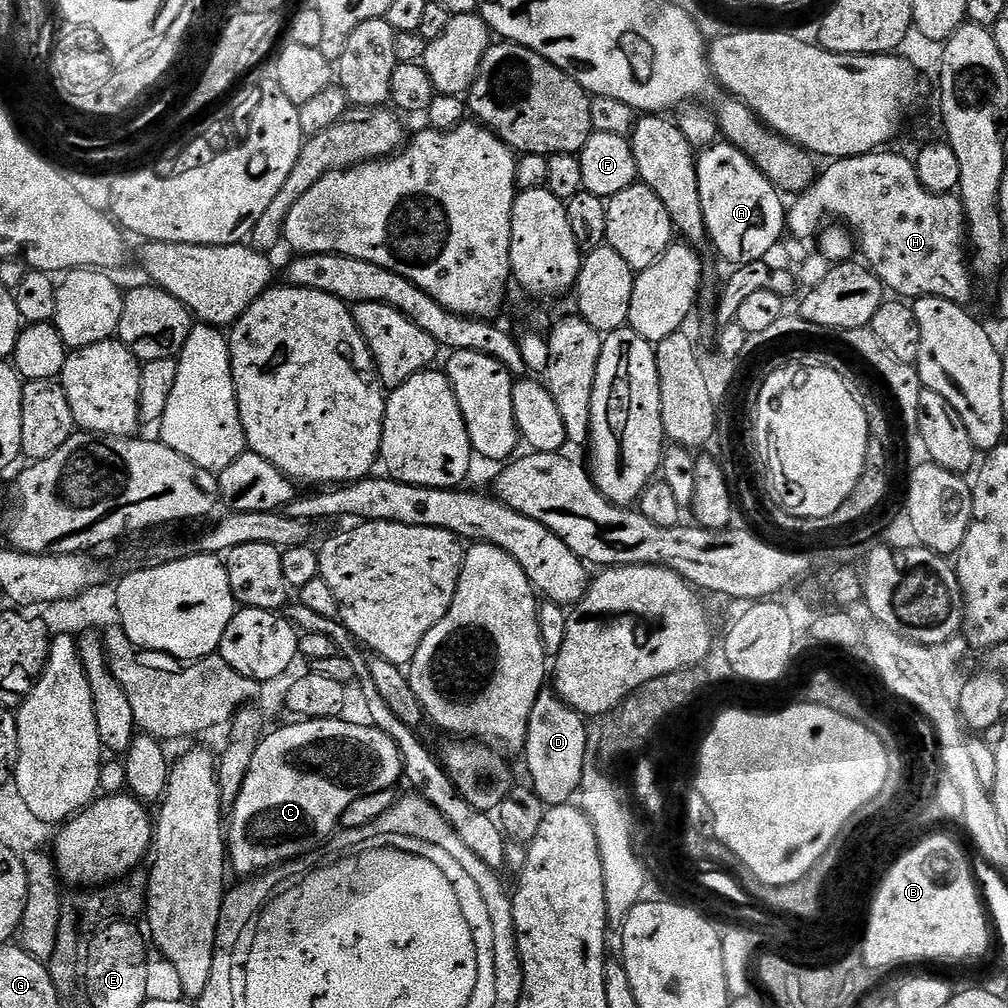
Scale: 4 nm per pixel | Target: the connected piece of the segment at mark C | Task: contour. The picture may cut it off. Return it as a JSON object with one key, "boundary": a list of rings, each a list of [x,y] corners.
{"boundary":[[[333,718],[330,720],[306,720],[297,719],[296,724],[288,724],[285,728],[276,728],[267,733],[261,740],[258,750],[254,750],[254,762],[250,762],[249,773],[246,774],[245,782],[242,784],[241,793],[238,794],[237,804],[231,815],[226,820],[226,860],[240,878],[255,878],[271,869],[278,868],[282,864],[295,862],[309,852],[317,851],[321,846],[332,839],[338,828],[338,814],[350,806],[350,802],[358,802],[358,798],[378,794],[395,789],[396,783],[401,783],[404,775],[404,759],[400,756],[399,746],[394,738],[387,736],[382,730],[373,727],[371,723],[351,724],[345,718]]]}

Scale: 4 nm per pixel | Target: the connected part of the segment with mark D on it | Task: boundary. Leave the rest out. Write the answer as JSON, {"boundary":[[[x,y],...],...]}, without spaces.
{"boundary":[[[545,690],[530,710],[528,739],[522,755],[528,763],[530,787],[545,805],[567,804],[579,793],[584,765],[589,763],[588,728],[585,717],[575,712],[555,691]]]}

